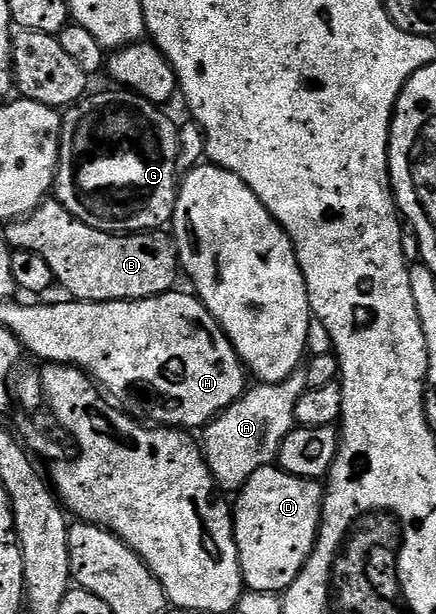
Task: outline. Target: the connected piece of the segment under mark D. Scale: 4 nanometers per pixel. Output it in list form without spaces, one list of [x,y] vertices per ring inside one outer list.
[[[277,464],[266,465],[260,471],[256,471],[256,475],[252,475],[241,489],[237,490],[235,500],[232,505],[232,516],[234,518],[234,538],[236,539],[236,547],[238,548],[238,558],[240,559],[240,567],[242,568],[242,579],[245,588],[252,593],[276,593],[279,595],[285,594],[289,589],[290,584],[294,582],[300,575],[300,571],[306,566],[306,560],[310,558],[310,552],[314,550],[314,543],[318,540],[318,526],[322,524],[322,498],[324,489],[317,480],[308,477],[297,477],[296,475],[288,475],[279,469]]]

